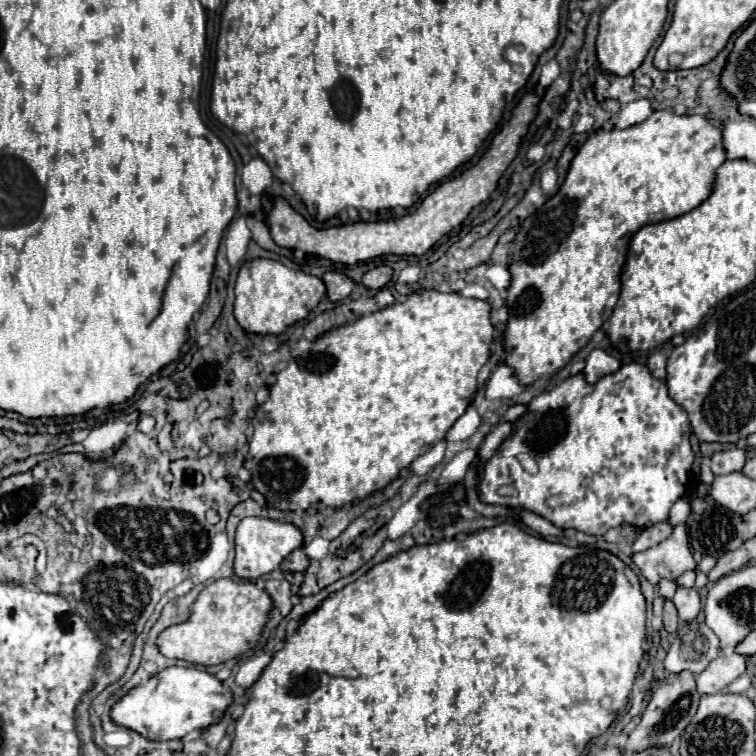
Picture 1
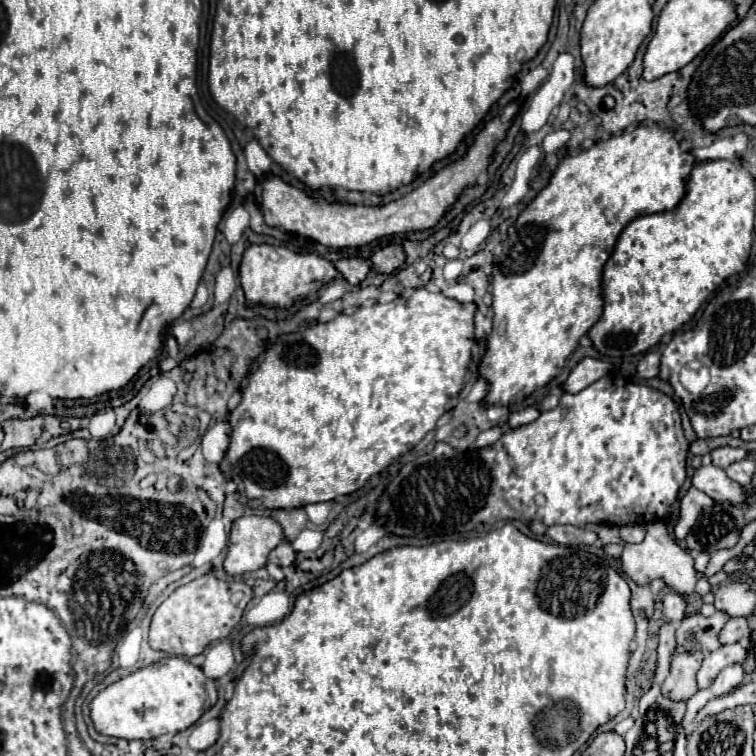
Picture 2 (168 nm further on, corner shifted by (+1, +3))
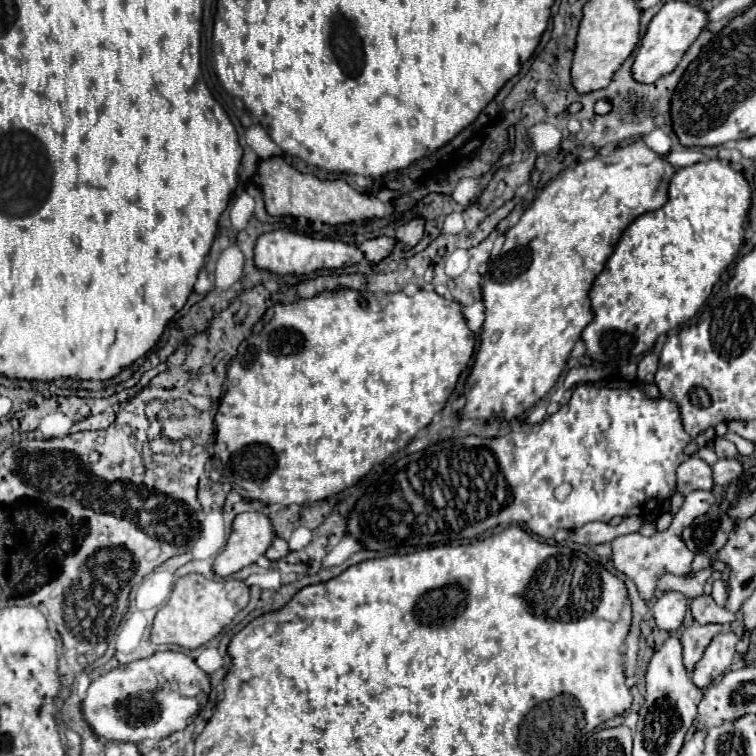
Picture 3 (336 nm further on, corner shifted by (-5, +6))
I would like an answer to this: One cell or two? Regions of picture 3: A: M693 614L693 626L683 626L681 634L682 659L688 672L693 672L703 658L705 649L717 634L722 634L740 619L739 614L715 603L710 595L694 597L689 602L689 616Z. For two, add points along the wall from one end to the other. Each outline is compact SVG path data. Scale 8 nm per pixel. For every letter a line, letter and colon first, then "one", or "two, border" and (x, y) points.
A: two, border (693, 622), (701, 624), (716, 623), (725, 625), (728, 628)

